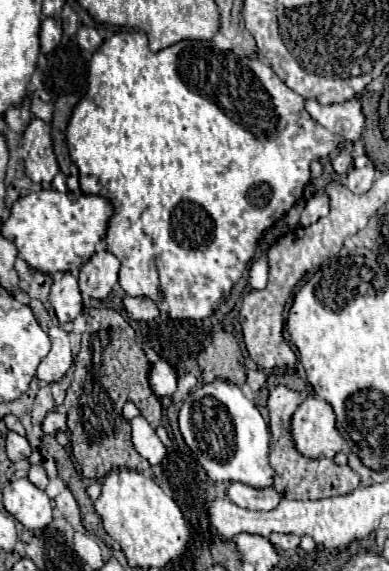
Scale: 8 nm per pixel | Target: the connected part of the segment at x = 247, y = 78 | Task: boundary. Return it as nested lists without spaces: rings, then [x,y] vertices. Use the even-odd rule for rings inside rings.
[[[128,32],[128,34],[114,34],[92,56],[88,72],[88,92],[72,112],[66,140],[70,142],[70,158],[80,170],[80,190],[88,196],[90,194],[102,196],[114,206],[114,214],[108,222],[108,232],[104,236],[104,242],[108,250],[120,260],[118,276],[122,290],[128,296],[146,296],[158,302],[160,298],[158,276],[160,276],[160,286],[162,286],[162,298],[158,302],[160,312],[178,320],[204,320],[220,306],[222,300],[230,296],[232,286],[242,278],[248,262],[254,258],[258,240],[264,234],[264,230],[274,226],[302,198],[304,186],[310,182],[310,162],[322,158],[322,154],[328,154],[332,150],[334,134],[330,134],[324,126],[314,122],[310,114],[306,114],[304,98],[294,90],[290,90],[274,74],[274,70],[268,64],[264,64],[260,58],[254,60],[238,58],[234,52],[220,50],[208,40],[184,40],[172,44],[172,48],[150,52],[148,38],[144,34]],[[154,242],[164,242],[164,254],[158,254],[158,270],[154,258]]]

